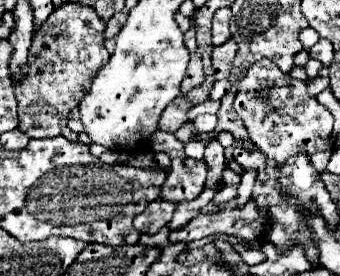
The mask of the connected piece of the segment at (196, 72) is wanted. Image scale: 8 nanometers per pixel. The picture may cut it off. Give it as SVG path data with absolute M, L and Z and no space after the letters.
M190 27L186 33L186 47L190 49L190 61L188 64L186 75L181 83L181 92L186 94L196 85L204 81L203 65L198 54L198 45L196 45L196 37L194 37L194 27Z

